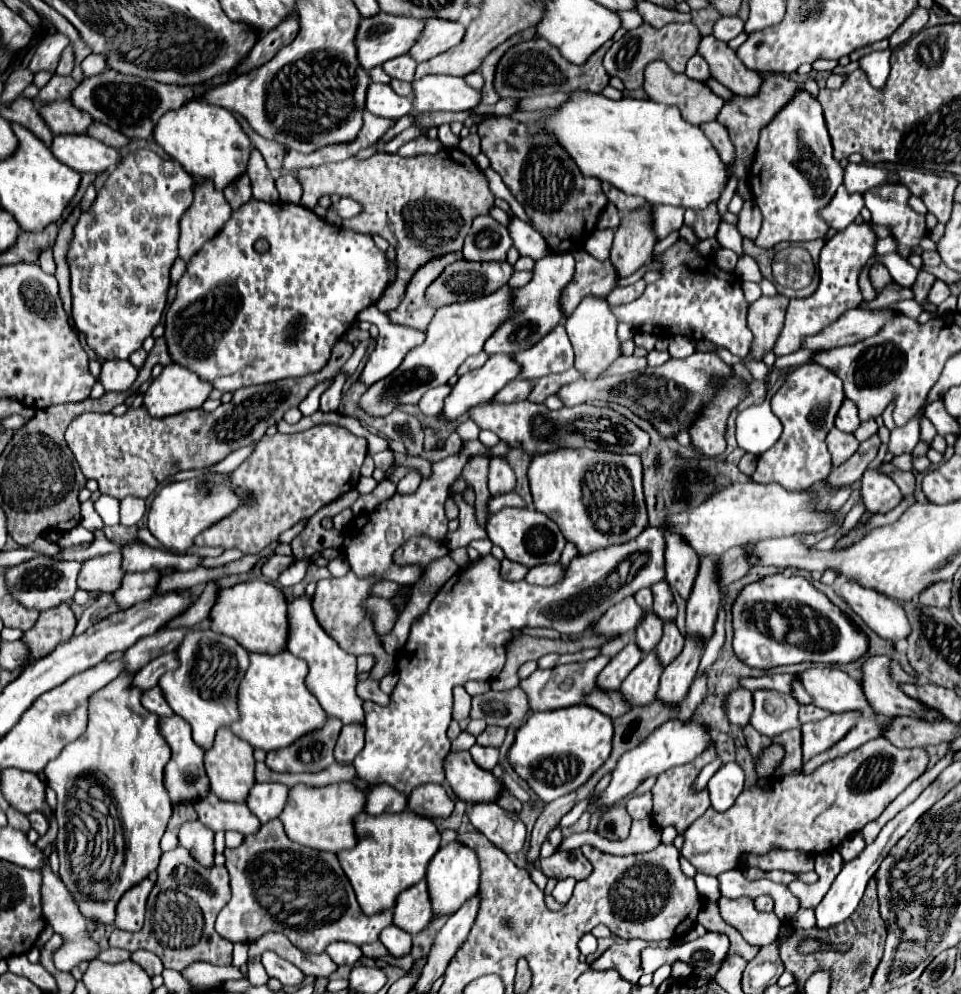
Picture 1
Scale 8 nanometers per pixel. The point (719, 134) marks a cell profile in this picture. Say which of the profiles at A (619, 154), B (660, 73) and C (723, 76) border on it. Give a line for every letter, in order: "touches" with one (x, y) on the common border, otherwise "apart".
A: touches (712, 144)
B: touches (706, 121)
C: apart

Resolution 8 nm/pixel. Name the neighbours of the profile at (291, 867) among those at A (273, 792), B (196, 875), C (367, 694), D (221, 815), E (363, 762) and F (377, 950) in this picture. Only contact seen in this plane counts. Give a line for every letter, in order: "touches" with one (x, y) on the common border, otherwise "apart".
A: touches (269, 820)
B: touches (223, 907)
C: apart
D: touches (254, 834)
E: apart
F: touches (369, 943)

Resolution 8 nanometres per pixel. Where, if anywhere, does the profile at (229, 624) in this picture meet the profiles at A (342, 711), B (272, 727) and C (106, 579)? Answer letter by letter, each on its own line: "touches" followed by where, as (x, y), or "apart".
A: touches (288, 626)
B: touches (268, 653)
C: apart

